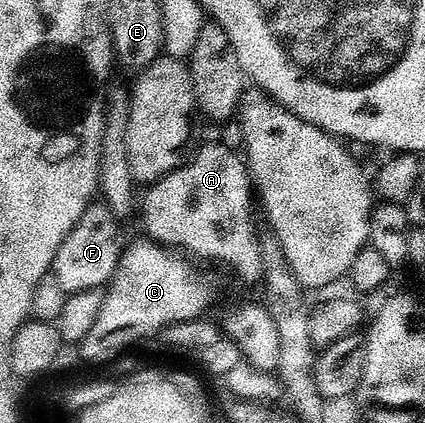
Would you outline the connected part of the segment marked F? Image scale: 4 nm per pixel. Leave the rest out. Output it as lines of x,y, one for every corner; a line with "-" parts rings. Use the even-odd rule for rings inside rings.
92,205
87,212
79,218
79,224
65,237
63,244
57,249
55,262
53,264
53,278
58,283
64,296
70,297
79,295
82,291
99,291
110,284
115,275
115,270
119,268
119,257
121,246
119,247
119,231
115,228
117,219
106,206

